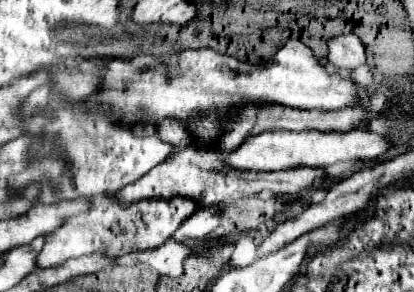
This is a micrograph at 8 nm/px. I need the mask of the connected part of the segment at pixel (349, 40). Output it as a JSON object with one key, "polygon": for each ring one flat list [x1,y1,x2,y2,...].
{"polygon":[[340,34,330,38,328,52,328,62,346,72,352,72,366,62,366,48,356,34]]}

